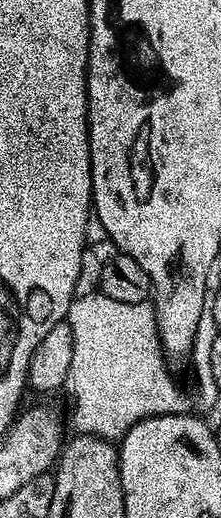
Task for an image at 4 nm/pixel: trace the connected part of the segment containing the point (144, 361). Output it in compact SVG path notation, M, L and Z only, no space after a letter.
M97 291L75 296L70 304L68 323L72 327L72 363L64 393L70 396L74 408L74 425L79 434L107 439L121 439L137 422L146 417L159 417L169 413L184 413L191 407L186 393L174 382L170 374L168 358L162 352L158 338L158 324L153 304L149 300L140 303L116 303Z

